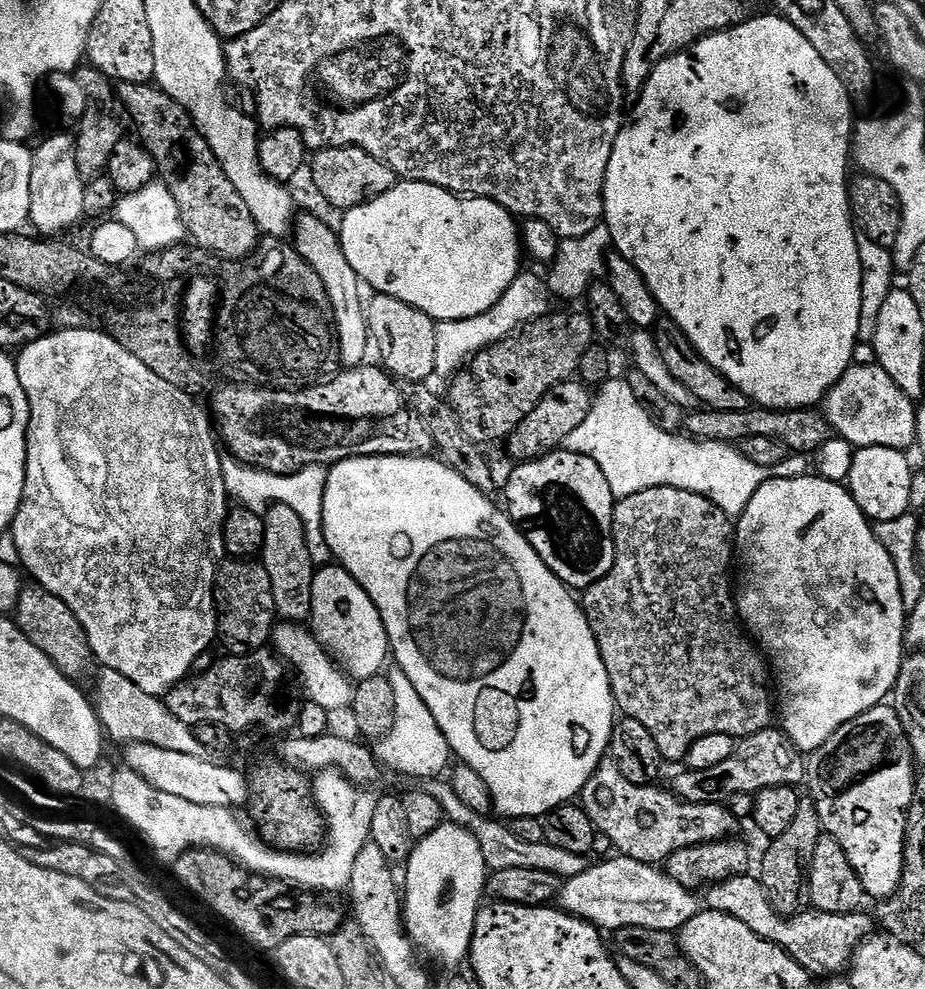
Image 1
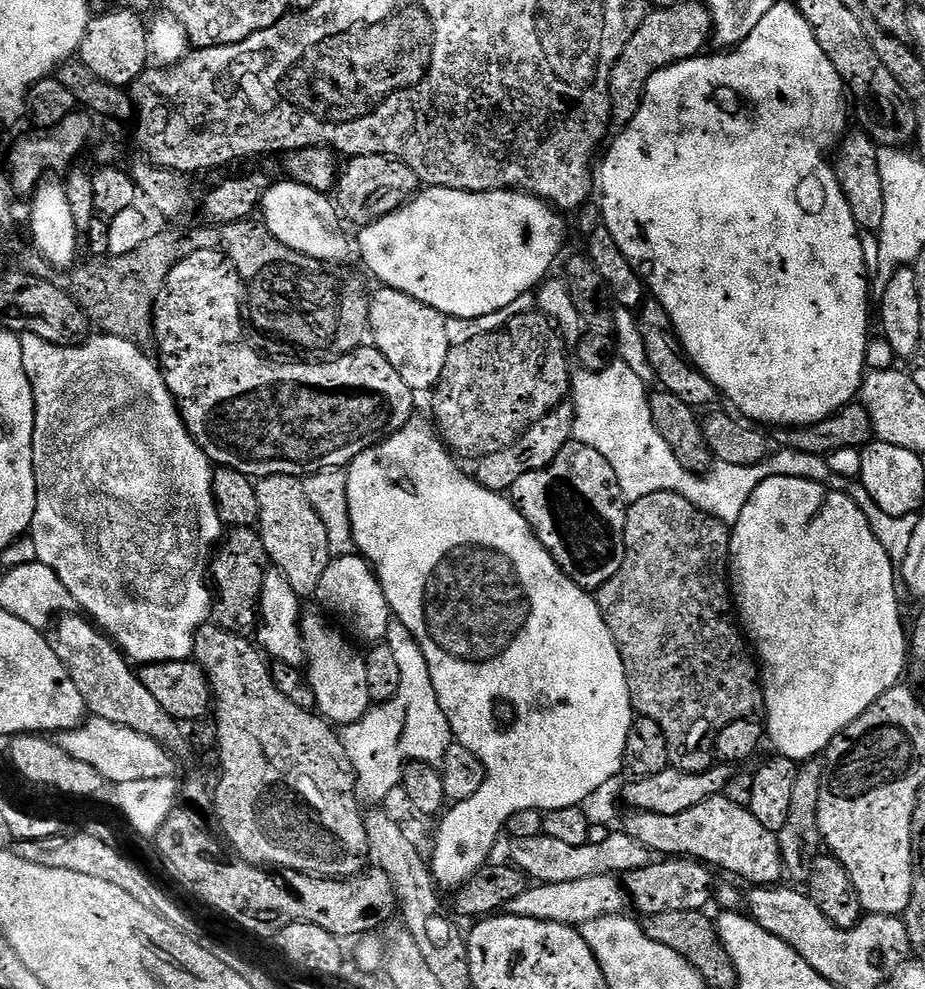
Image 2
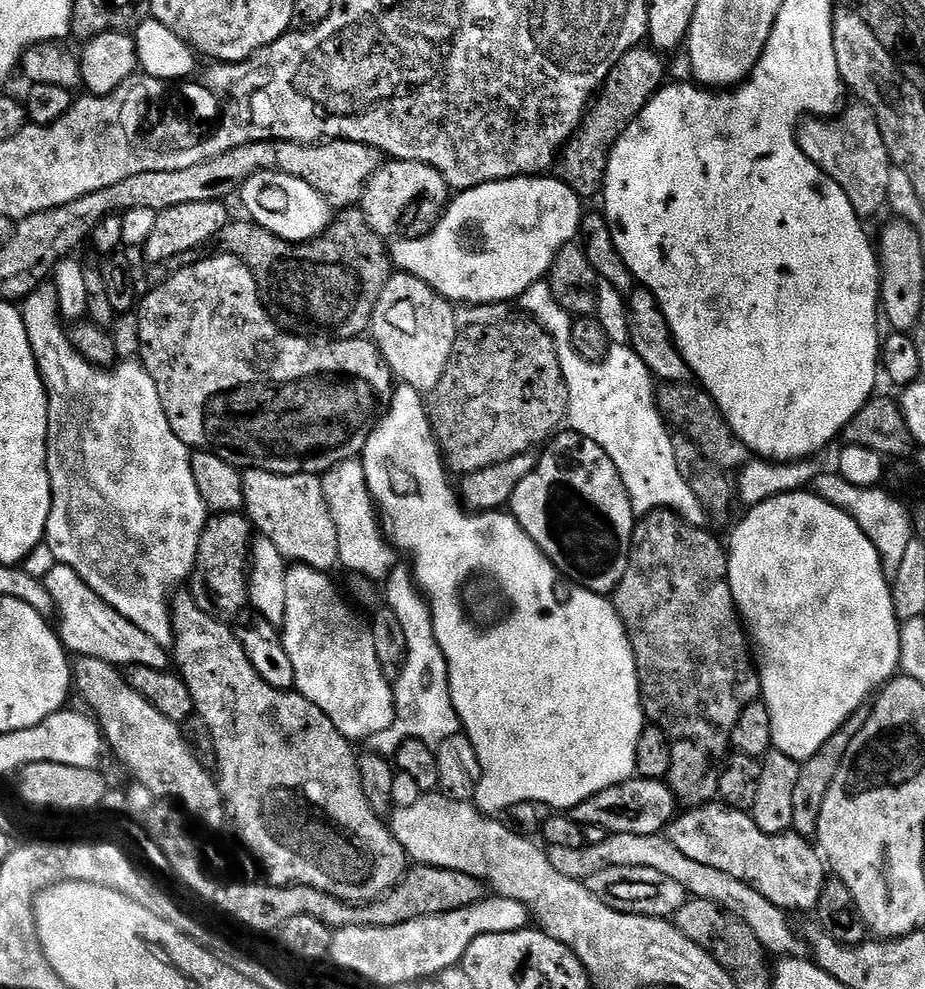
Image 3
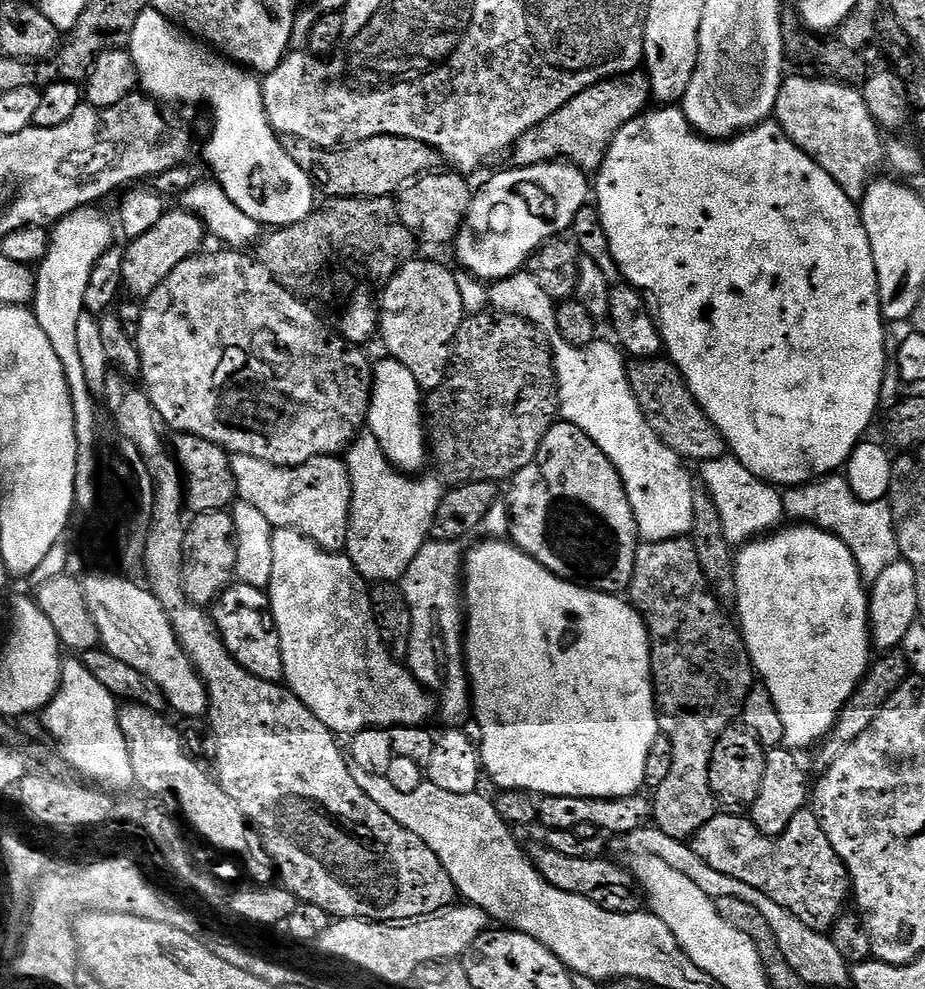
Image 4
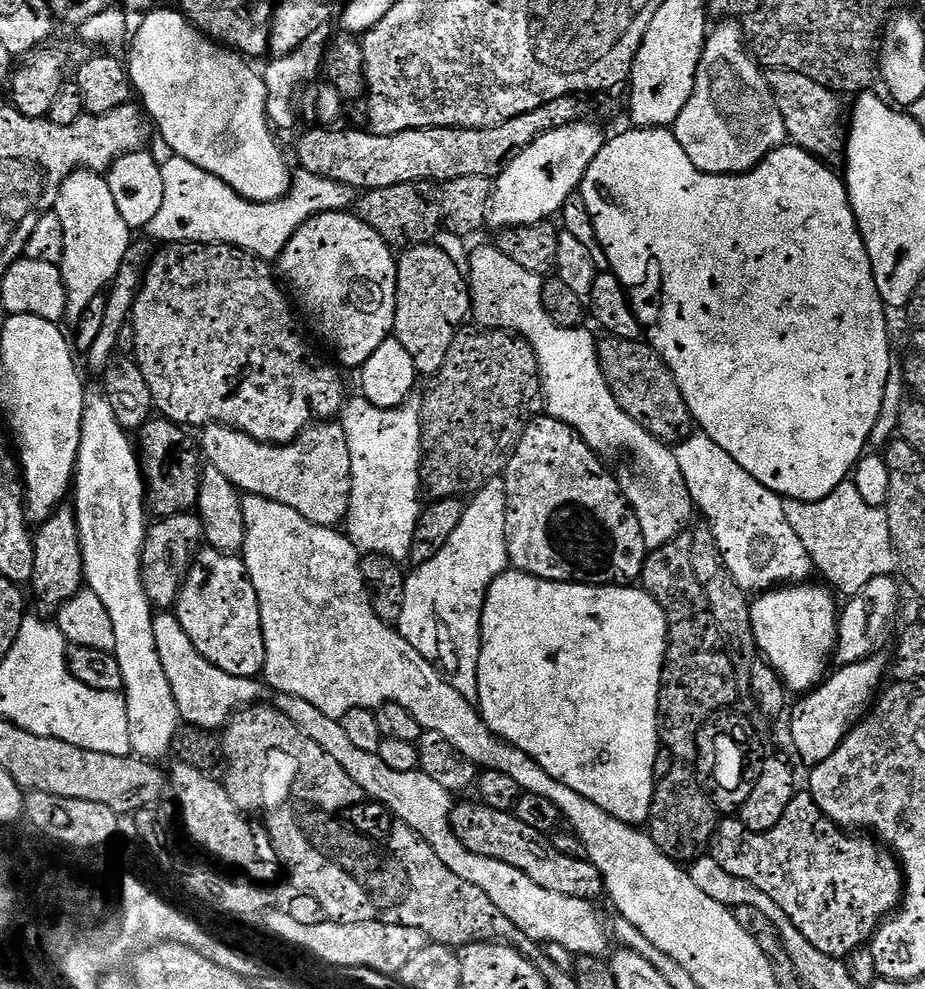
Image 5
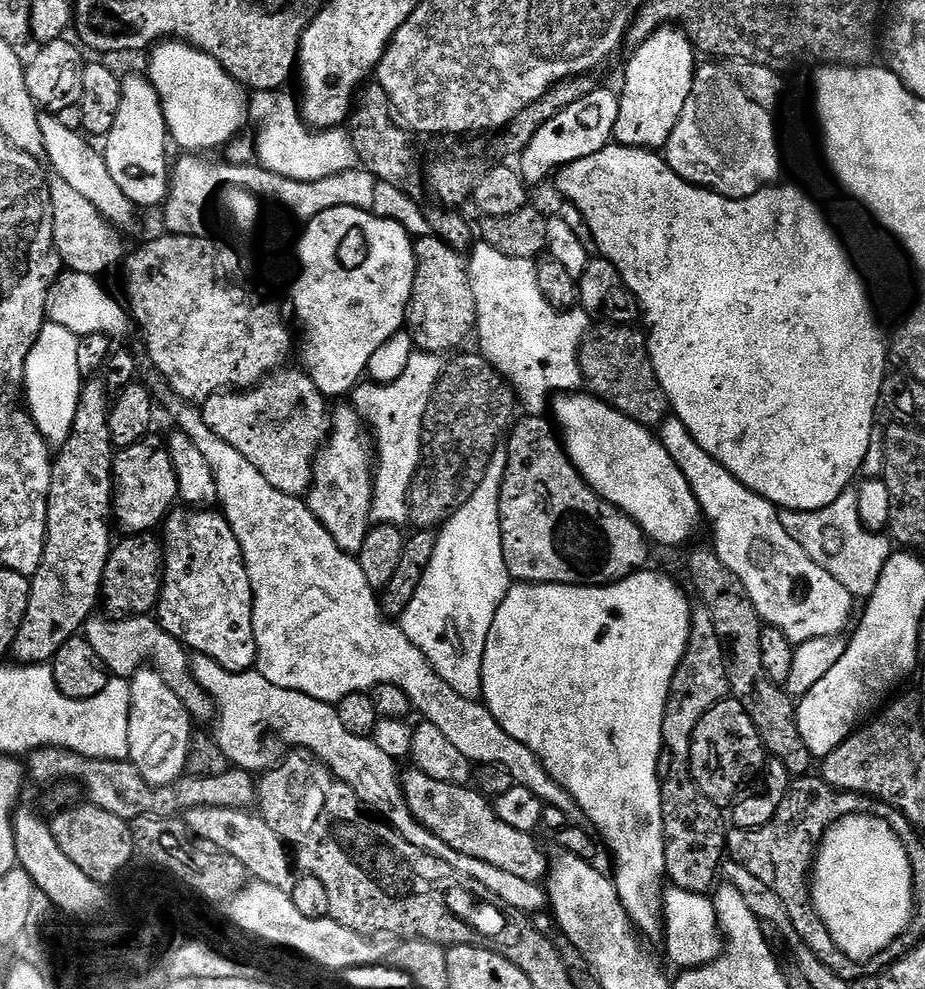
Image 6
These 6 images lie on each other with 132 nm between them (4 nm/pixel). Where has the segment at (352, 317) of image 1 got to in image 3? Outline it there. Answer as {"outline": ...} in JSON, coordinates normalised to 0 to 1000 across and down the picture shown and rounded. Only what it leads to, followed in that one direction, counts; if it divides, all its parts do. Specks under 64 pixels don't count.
{"outline":[[[280,174],[258,187],[257,198],[258,194],[261,204],[269,214],[267,217],[301,241],[328,245],[348,238],[355,232],[357,211],[348,196],[314,176]]]}

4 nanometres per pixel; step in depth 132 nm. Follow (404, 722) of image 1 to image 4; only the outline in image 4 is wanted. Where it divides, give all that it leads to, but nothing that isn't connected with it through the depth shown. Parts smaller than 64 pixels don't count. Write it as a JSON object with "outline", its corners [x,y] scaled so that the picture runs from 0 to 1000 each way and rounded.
{"outline":[[[464,548],[452,556],[435,583],[437,608],[441,610],[445,639],[442,641],[443,653],[439,664],[440,674],[446,684],[458,693],[464,701],[474,709],[474,724],[481,728],[484,736],[503,735],[502,731],[511,727],[510,698],[506,691],[506,677],[502,665],[502,637],[504,623],[499,618],[499,558],[498,551],[493,548]]]}

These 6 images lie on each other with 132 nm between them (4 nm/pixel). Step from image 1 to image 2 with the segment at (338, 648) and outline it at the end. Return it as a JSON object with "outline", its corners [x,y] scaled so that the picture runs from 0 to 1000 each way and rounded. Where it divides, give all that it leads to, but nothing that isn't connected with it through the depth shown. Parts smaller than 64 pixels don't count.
{"outline":[[[368,560],[356,569],[352,580],[348,580],[341,606],[347,607],[364,628],[373,627],[394,647],[411,649],[421,642],[419,630],[425,630],[426,627],[424,614],[419,612],[419,606],[402,571],[388,560]]]}

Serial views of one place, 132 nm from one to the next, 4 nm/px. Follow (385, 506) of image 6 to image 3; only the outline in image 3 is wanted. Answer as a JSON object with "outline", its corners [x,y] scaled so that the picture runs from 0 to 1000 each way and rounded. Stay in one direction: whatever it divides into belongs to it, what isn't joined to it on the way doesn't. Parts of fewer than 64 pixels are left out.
{"outline":[[[383,464],[363,469],[356,477],[349,478],[348,492],[350,507],[355,509],[355,515],[361,524],[361,532],[365,536],[368,570],[378,576],[377,579],[394,582],[403,588],[416,587],[429,573],[430,558],[413,537],[409,515],[398,497],[392,468],[388,464]]]}

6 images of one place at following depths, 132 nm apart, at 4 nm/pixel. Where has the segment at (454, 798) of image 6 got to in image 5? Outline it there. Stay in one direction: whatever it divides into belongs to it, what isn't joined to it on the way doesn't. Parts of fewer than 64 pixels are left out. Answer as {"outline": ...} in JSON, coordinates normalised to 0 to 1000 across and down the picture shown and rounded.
{"outline":[[[518,811],[494,812],[489,819],[489,838],[504,859],[521,868],[547,872],[547,876],[556,876],[556,880],[564,880],[564,884],[569,884],[573,892],[582,892],[586,900],[599,900],[599,904],[612,904],[637,912],[644,912],[648,906],[654,905],[651,884],[636,869],[615,868],[599,859],[596,848],[589,842],[560,831],[554,821],[534,819]]]}

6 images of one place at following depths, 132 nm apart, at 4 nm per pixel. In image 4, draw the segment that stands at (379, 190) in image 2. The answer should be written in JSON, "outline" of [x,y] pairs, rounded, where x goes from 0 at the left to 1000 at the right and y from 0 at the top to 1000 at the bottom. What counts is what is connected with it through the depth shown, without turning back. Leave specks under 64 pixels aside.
{"outline":[[[472,172],[462,175],[440,187],[431,195],[430,213],[432,223],[443,234],[452,237],[455,244],[463,247],[484,247],[492,244],[497,230],[502,228],[504,216],[510,207],[511,187],[506,187],[501,177],[492,172]]]}

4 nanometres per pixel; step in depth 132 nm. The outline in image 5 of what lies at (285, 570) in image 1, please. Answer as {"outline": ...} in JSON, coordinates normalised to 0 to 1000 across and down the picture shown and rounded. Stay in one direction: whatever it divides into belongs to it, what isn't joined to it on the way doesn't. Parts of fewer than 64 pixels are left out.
{"outline":[[[343,427],[315,449],[284,449],[256,433],[227,429],[219,434],[214,449],[228,472],[240,475],[261,498],[292,504],[322,516],[326,524],[344,532],[363,534],[376,521],[381,480],[378,451],[374,451],[371,428]]]}

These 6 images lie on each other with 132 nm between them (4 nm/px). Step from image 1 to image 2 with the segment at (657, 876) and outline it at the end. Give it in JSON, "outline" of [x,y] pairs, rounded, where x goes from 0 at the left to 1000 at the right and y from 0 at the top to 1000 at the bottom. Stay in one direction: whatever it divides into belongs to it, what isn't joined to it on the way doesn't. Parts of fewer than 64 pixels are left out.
{"outline":[[[665,885],[631,888],[629,892],[581,893],[572,896],[551,916],[555,926],[568,926],[578,930],[594,930],[604,934],[635,936],[653,926],[669,926],[677,918],[677,899]]]}

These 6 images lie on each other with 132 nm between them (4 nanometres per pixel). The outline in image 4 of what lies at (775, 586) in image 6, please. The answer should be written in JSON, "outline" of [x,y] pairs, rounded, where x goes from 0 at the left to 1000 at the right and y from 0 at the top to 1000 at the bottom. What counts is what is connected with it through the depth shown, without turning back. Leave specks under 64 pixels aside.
{"outline":[[[784,459],[760,466],[756,473],[757,481],[761,484],[760,492],[770,503],[772,512],[776,512],[776,524],[781,524],[781,536],[788,550],[804,552],[827,540],[839,538],[849,529],[844,498],[829,485],[821,485],[811,479],[811,475],[798,468],[795,461]]]}

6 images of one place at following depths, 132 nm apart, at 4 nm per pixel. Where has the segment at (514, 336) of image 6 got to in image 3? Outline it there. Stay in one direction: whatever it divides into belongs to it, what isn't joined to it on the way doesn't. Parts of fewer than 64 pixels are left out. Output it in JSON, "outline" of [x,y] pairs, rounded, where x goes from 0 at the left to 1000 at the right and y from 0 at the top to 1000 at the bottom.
{"outline":[[[590,283],[571,290],[563,297],[560,309],[587,330],[600,346],[613,390],[613,432],[626,441],[646,447],[646,451],[659,459],[659,467],[664,467],[681,499],[689,523],[721,516],[730,518],[744,530],[760,531],[763,526],[761,512],[733,475],[726,450],[728,438],[709,410],[711,392],[698,366],[694,366],[688,355],[675,346],[663,347],[650,365],[629,362],[619,354],[617,316],[602,305]]]}

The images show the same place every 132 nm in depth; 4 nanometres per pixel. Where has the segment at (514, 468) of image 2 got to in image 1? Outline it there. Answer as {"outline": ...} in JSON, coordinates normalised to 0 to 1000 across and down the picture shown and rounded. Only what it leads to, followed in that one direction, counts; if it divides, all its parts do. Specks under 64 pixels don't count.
{"outline":[[[623,382],[609,384],[603,390],[596,392],[586,402],[586,406],[582,406],[582,411],[573,415],[571,422],[549,442],[547,452],[555,461],[555,466],[582,465],[591,461],[594,457],[600,457],[606,451],[613,450],[616,439],[621,439],[621,435],[634,427],[641,403],[637,389]]]}

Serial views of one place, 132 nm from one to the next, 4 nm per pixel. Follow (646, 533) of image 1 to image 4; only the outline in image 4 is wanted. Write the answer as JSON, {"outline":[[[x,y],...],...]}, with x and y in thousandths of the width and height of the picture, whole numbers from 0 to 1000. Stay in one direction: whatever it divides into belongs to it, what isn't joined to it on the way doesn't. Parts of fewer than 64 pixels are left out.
{"outline":[[[747,545],[693,549],[688,555],[685,584],[678,602],[701,634],[701,652],[705,658],[705,699],[709,702],[714,739],[729,758],[724,783],[720,783],[716,795],[707,798],[703,805],[704,832],[716,839],[716,843],[744,851],[755,839],[759,839],[759,835],[763,835],[763,831],[776,824],[776,814],[768,799],[768,766],[774,747],[799,725],[800,715],[806,710],[806,702],[815,691],[813,667],[799,634],[792,624],[790,627],[783,620],[784,612],[759,580],[759,572],[755,572],[755,556],[750,556]]]}

